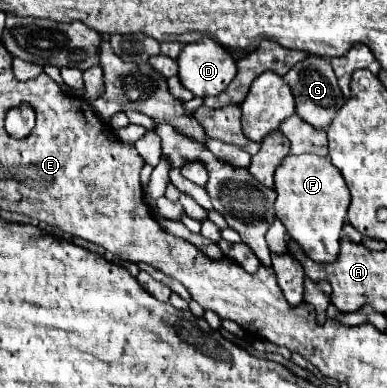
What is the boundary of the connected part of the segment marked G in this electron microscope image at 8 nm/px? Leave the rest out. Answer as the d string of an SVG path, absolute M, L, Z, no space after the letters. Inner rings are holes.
M308 57L306 61L294 65L286 75L284 81L290 85L294 99L296 99L296 113L316 129L328 129L330 121L338 113L338 109L344 105L342 91L338 87L338 79L330 67L328 59L322 57Z

